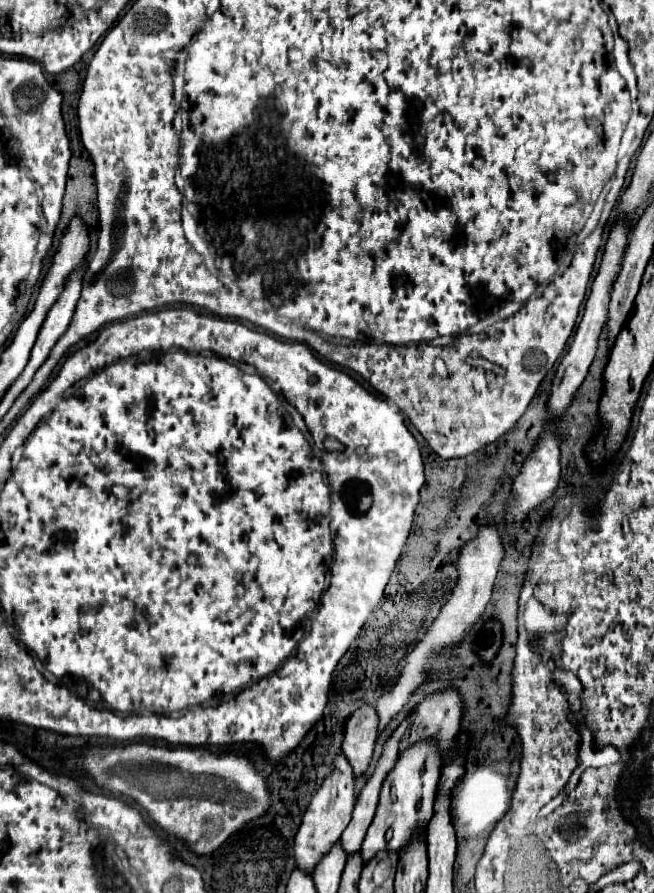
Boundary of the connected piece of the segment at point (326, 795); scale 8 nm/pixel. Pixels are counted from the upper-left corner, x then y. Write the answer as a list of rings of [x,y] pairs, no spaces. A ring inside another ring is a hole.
[[[341,753],[335,759],[333,771],[327,775],[321,789],[313,795],[313,801],[307,807],[303,821],[301,821],[301,827],[295,835],[295,845],[293,845],[295,863],[303,873],[311,875],[313,869],[319,865],[319,861],[329,853],[329,849],[333,849],[333,845],[339,843],[341,833],[345,831],[345,827],[351,821],[351,811],[353,811],[353,803],[355,803],[355,789],[353,787],[355,787],[353,771],[351,771],[349,763],[345,761],[345,755]]]

